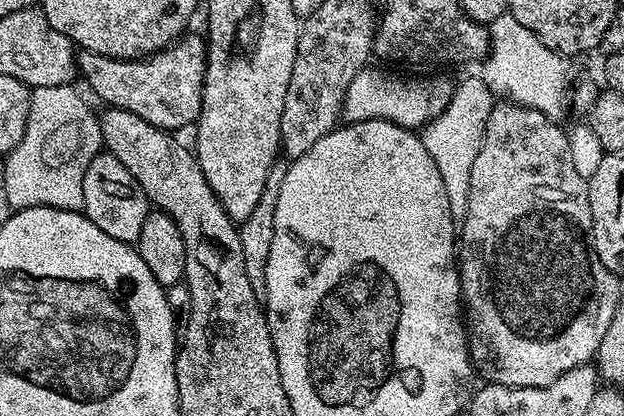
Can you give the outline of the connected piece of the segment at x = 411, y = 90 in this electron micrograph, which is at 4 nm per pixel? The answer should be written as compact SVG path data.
M370 64L358 72L355 80L351 80L351 88L347 88L345 97L343 118L346 123L382 118L416 131L439 116L447 104L451 104L454 85L454 79L404 78L401 74L392 74L389 70L380 70L376 64Z

